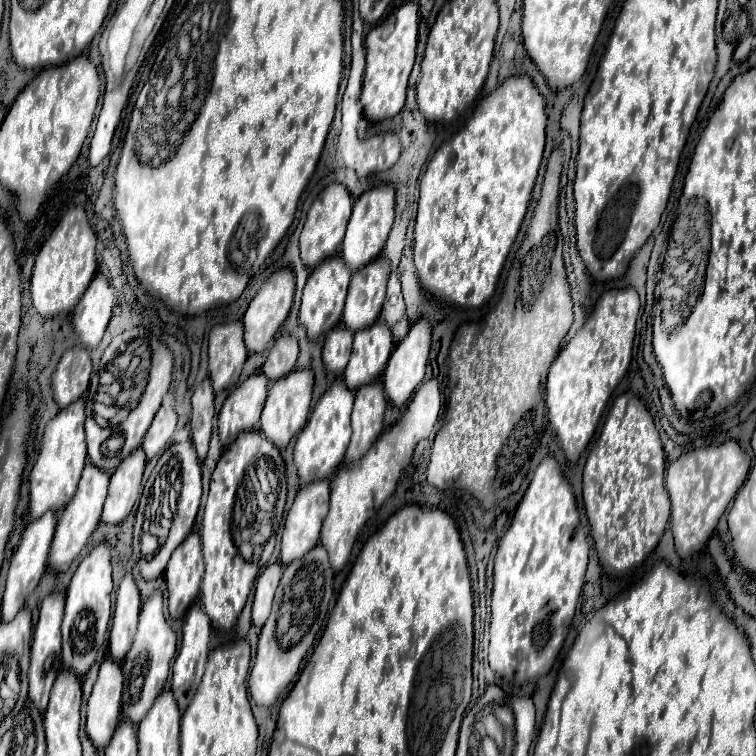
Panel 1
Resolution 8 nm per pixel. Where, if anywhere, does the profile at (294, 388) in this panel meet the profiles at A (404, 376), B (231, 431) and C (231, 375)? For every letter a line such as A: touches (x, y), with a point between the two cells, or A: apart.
A: apart
B: touches (261, 411)
C: apart

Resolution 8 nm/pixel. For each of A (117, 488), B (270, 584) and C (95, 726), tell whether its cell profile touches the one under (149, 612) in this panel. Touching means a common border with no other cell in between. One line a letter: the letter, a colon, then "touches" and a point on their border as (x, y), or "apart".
A: apart
B: apart
C: touches (123, 688)

